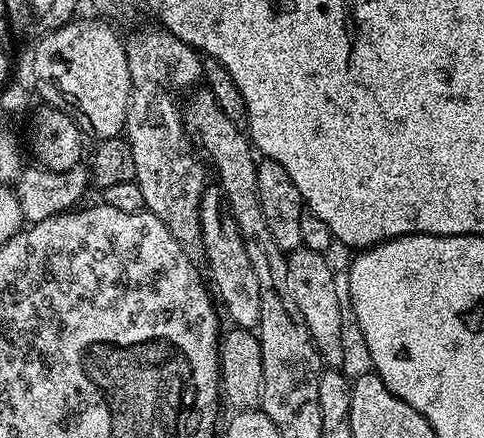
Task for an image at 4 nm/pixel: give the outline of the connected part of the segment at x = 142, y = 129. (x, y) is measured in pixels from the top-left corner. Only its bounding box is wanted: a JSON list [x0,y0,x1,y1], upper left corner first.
[124,29,206,248]

